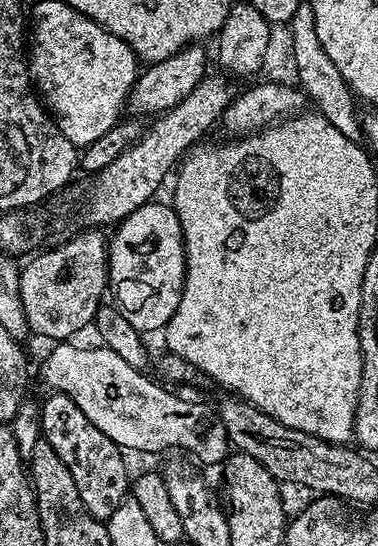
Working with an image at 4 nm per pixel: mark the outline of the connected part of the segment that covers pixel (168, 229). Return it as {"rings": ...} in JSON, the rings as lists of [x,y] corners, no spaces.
{"rings":[[[151,201],[136,209],[127,219],[117,224],[118,231],[108,239],[108,287],[118,300],[117,306],[130,325],[137,331],[161,332],[166,323],[176,313],[182,300],[182,290],[186,280],[186,246],[182,240],[182,222],[173,206],[165,207],[159,201]]]}

